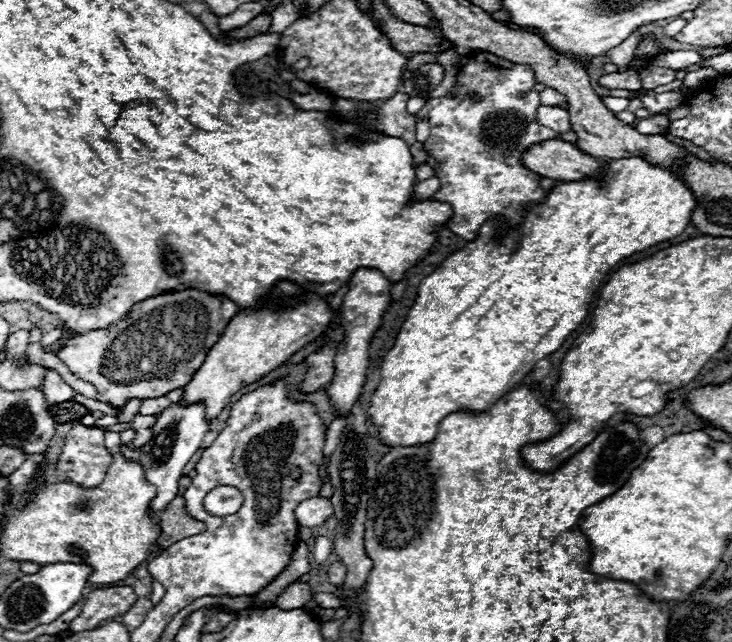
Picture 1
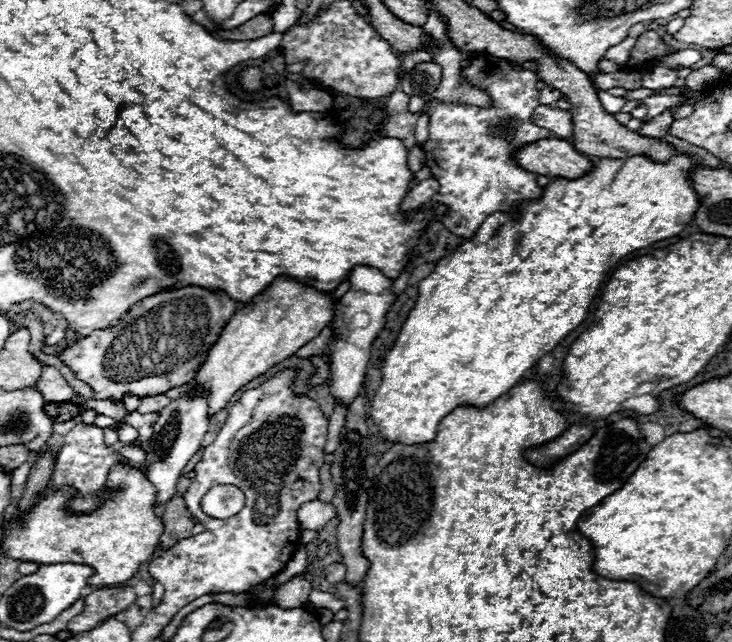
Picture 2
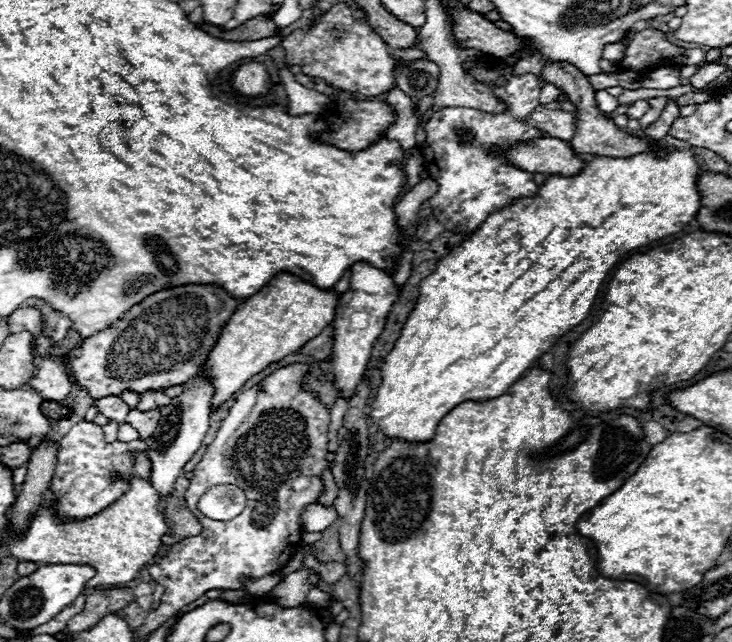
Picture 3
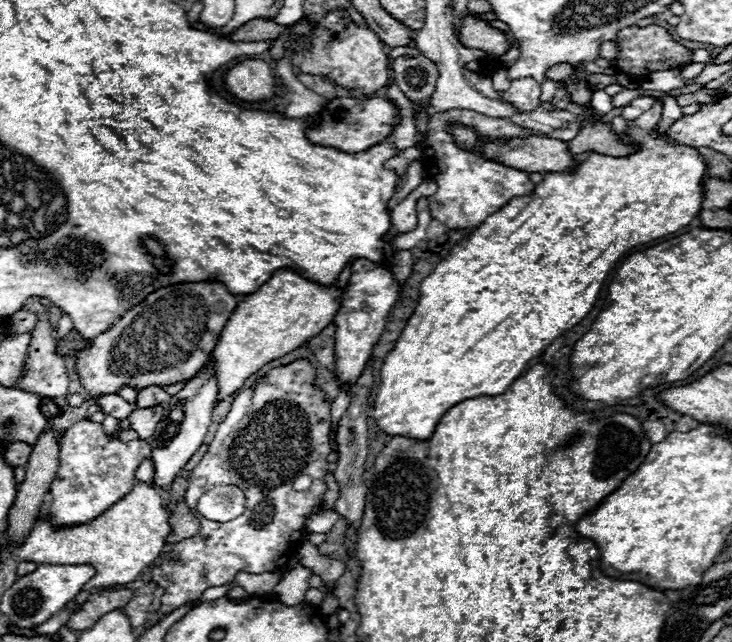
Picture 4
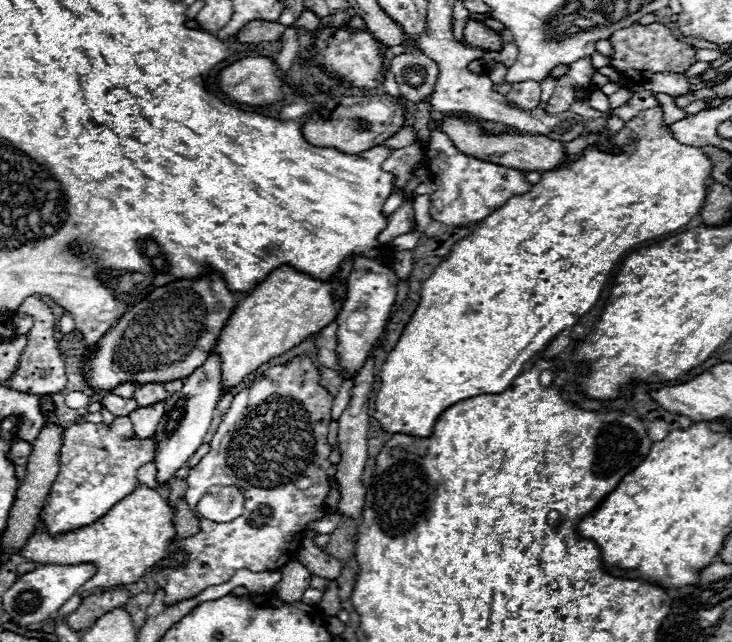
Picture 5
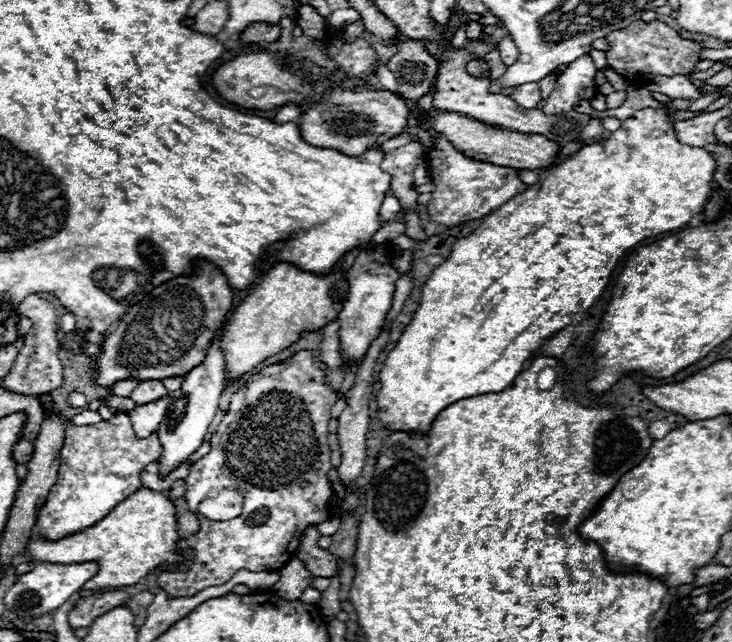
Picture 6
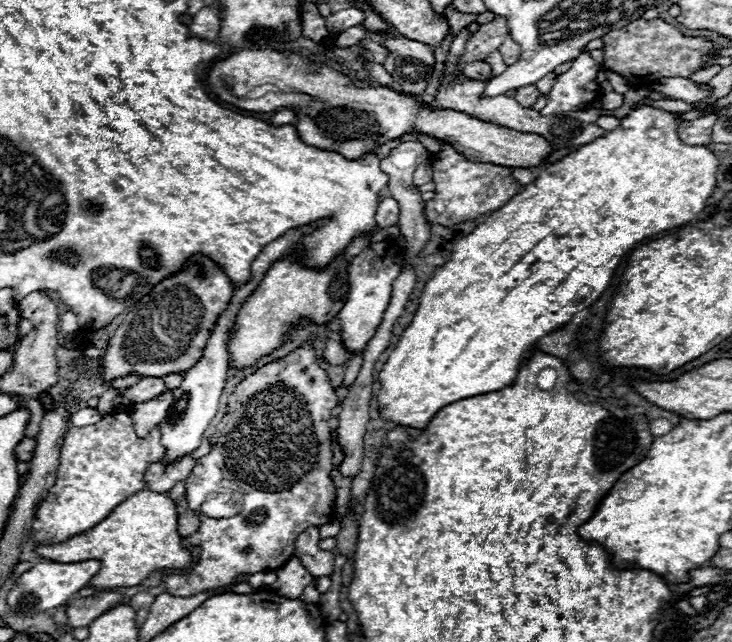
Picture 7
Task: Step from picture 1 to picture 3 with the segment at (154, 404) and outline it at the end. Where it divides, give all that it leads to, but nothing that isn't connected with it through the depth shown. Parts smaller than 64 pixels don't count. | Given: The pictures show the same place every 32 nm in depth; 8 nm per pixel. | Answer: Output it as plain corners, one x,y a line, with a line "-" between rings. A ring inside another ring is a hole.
148,390
144,394
140,394
140,402
138,408
140,410
154,410
154,408
162,408
170,402
170,398
162,392
162,390

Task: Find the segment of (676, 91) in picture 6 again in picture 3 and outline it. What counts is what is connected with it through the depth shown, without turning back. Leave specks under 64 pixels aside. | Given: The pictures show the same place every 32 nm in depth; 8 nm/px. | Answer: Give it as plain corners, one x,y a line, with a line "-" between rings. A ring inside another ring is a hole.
658,68
642,78
642,88
652,88
652,90
668,90
680,86
680,72
672,68

